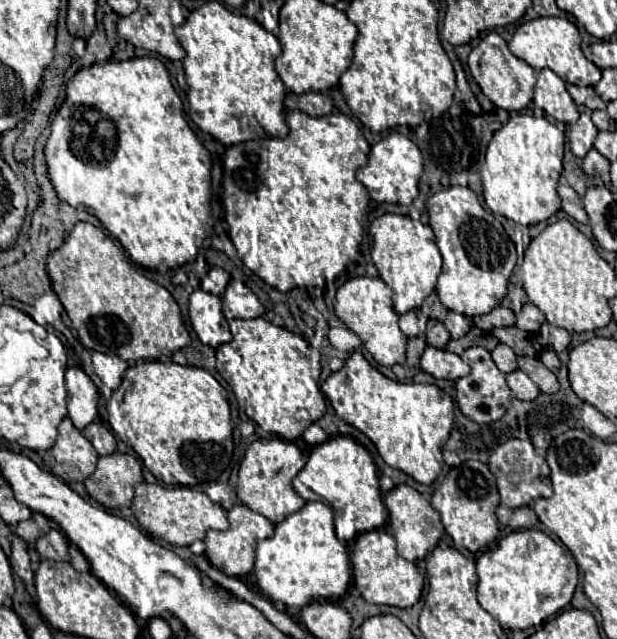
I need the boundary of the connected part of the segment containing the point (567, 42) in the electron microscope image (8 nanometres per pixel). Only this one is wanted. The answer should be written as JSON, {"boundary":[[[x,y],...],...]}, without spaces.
{"boundary":[[[539,17],[539,19],[525,21],[515,29],[513,39],[509,41],[509,51],[521,61],[529,63],[535,71],[541,71],[547,67],[555,71],[567,83],[581,85],[581,87],[593,87],[601,79],[601,71],[591,61],[585,59],[579,45],[581,45],[581,35],[569,19]]]}

